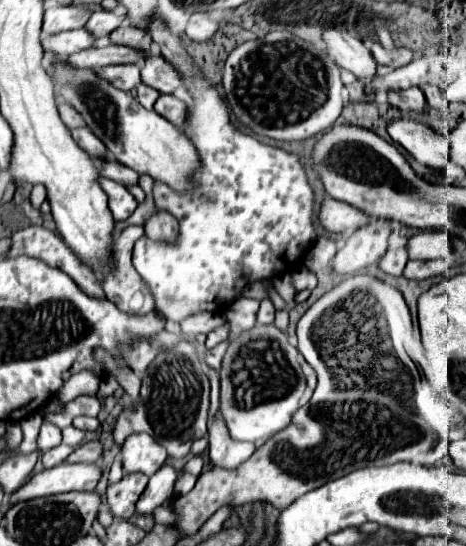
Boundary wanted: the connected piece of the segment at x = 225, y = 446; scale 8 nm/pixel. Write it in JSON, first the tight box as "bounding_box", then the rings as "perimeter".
{"bounding_box":[209,414,255,470],"perimeter":[[[219,414],[215,420],[209,420],[209,460],[213,466],[235,470],[253,452],[255,446],[251,442],[235,442],[229,438],[227,426]]]}

